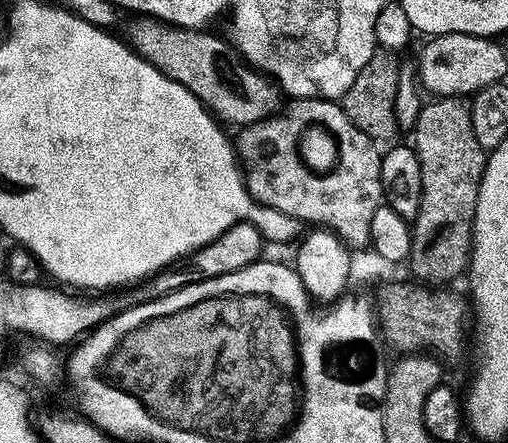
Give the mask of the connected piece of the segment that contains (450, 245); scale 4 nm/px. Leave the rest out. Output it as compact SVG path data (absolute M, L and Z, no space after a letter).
M446 95L425 102L418 113L414 137L418 165L422 165L422 205L418 217L410 223L410 264L421 284L448 285L470 267L472 230L486 153L478 145L478 137L474 137L470 103L464 97Z

